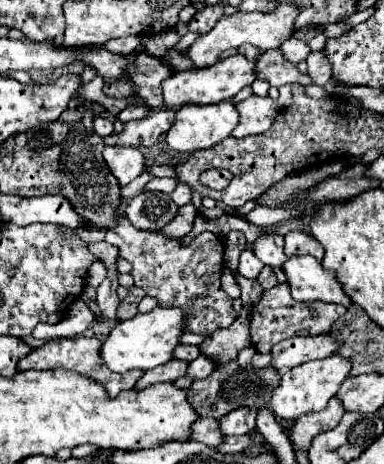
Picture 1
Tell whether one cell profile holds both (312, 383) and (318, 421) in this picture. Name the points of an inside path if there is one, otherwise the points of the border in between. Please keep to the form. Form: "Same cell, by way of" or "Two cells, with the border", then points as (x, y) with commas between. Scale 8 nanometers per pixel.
Two cells, with the border (293, 422), (304, 414), (324, 410), (328, 402), (333, 397), (336, 397)

